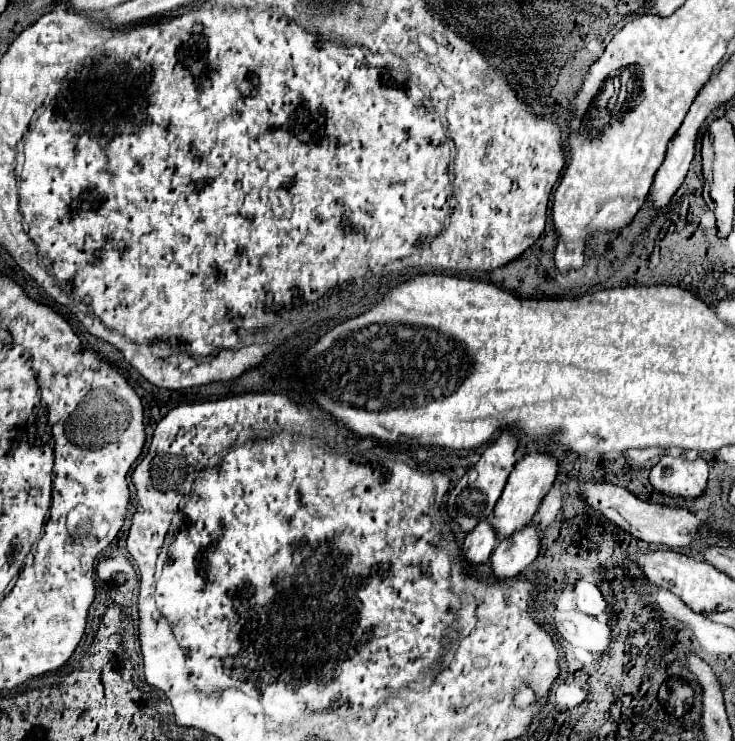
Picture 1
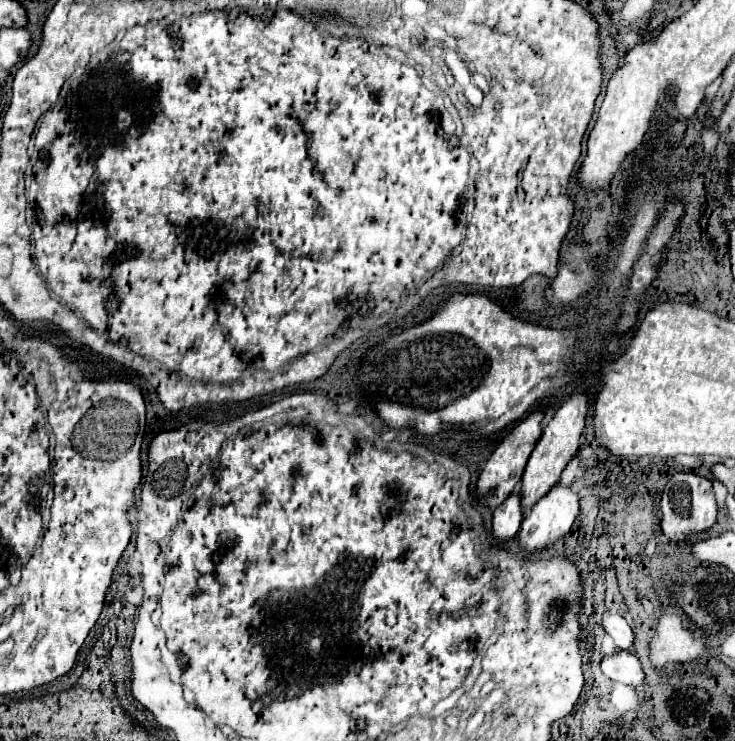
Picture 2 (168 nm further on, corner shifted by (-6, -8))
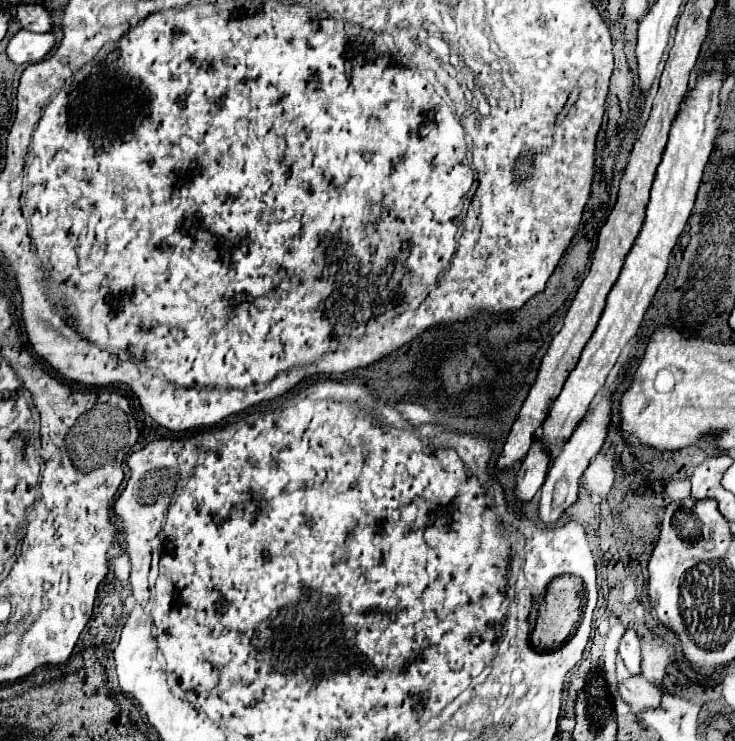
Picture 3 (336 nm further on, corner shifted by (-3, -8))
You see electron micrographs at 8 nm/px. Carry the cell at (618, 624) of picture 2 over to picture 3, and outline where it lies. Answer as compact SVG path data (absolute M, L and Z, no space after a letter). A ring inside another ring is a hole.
M629 629L623 635L621 645L619 645L619 655L633 677L641 675L641 645L639 645L639 637L633 629Z

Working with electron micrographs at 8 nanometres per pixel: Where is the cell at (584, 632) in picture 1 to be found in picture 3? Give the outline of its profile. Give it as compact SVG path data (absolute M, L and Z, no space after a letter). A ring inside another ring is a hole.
M631 677L629 681L621 683L619 695L631 707L631 713L635 715L637 723L641 723L641 715L647 709L657 709L661 705L663 691L657 685L645 681L643 677Z

